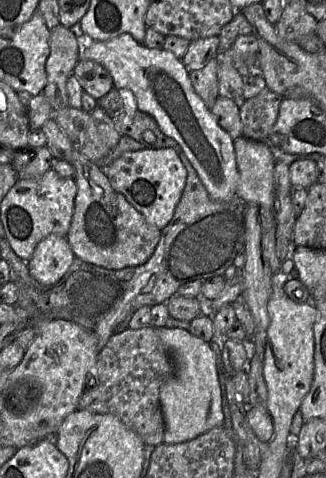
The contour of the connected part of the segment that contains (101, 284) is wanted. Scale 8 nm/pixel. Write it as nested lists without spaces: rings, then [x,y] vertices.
[[[185,154],[180,155],[180,160],[187,170],[185,188],[172,219],[161,230],[159,243],[151,258],[143,265],[112,270],[75,257],[67,273],[55,285],[48,289],[40,287],[39,291],[32,291],[29,295],[39,309],[39,314],[72,321],[89,330],[97,337],[101,350],[112,335],[128,327],[133,314],[140,307],[165,304],[177,294],[182,285],[221,276],[233,264],[237,254],[245,248],[246,204],[238,197],[226,202],[212,199]]]

